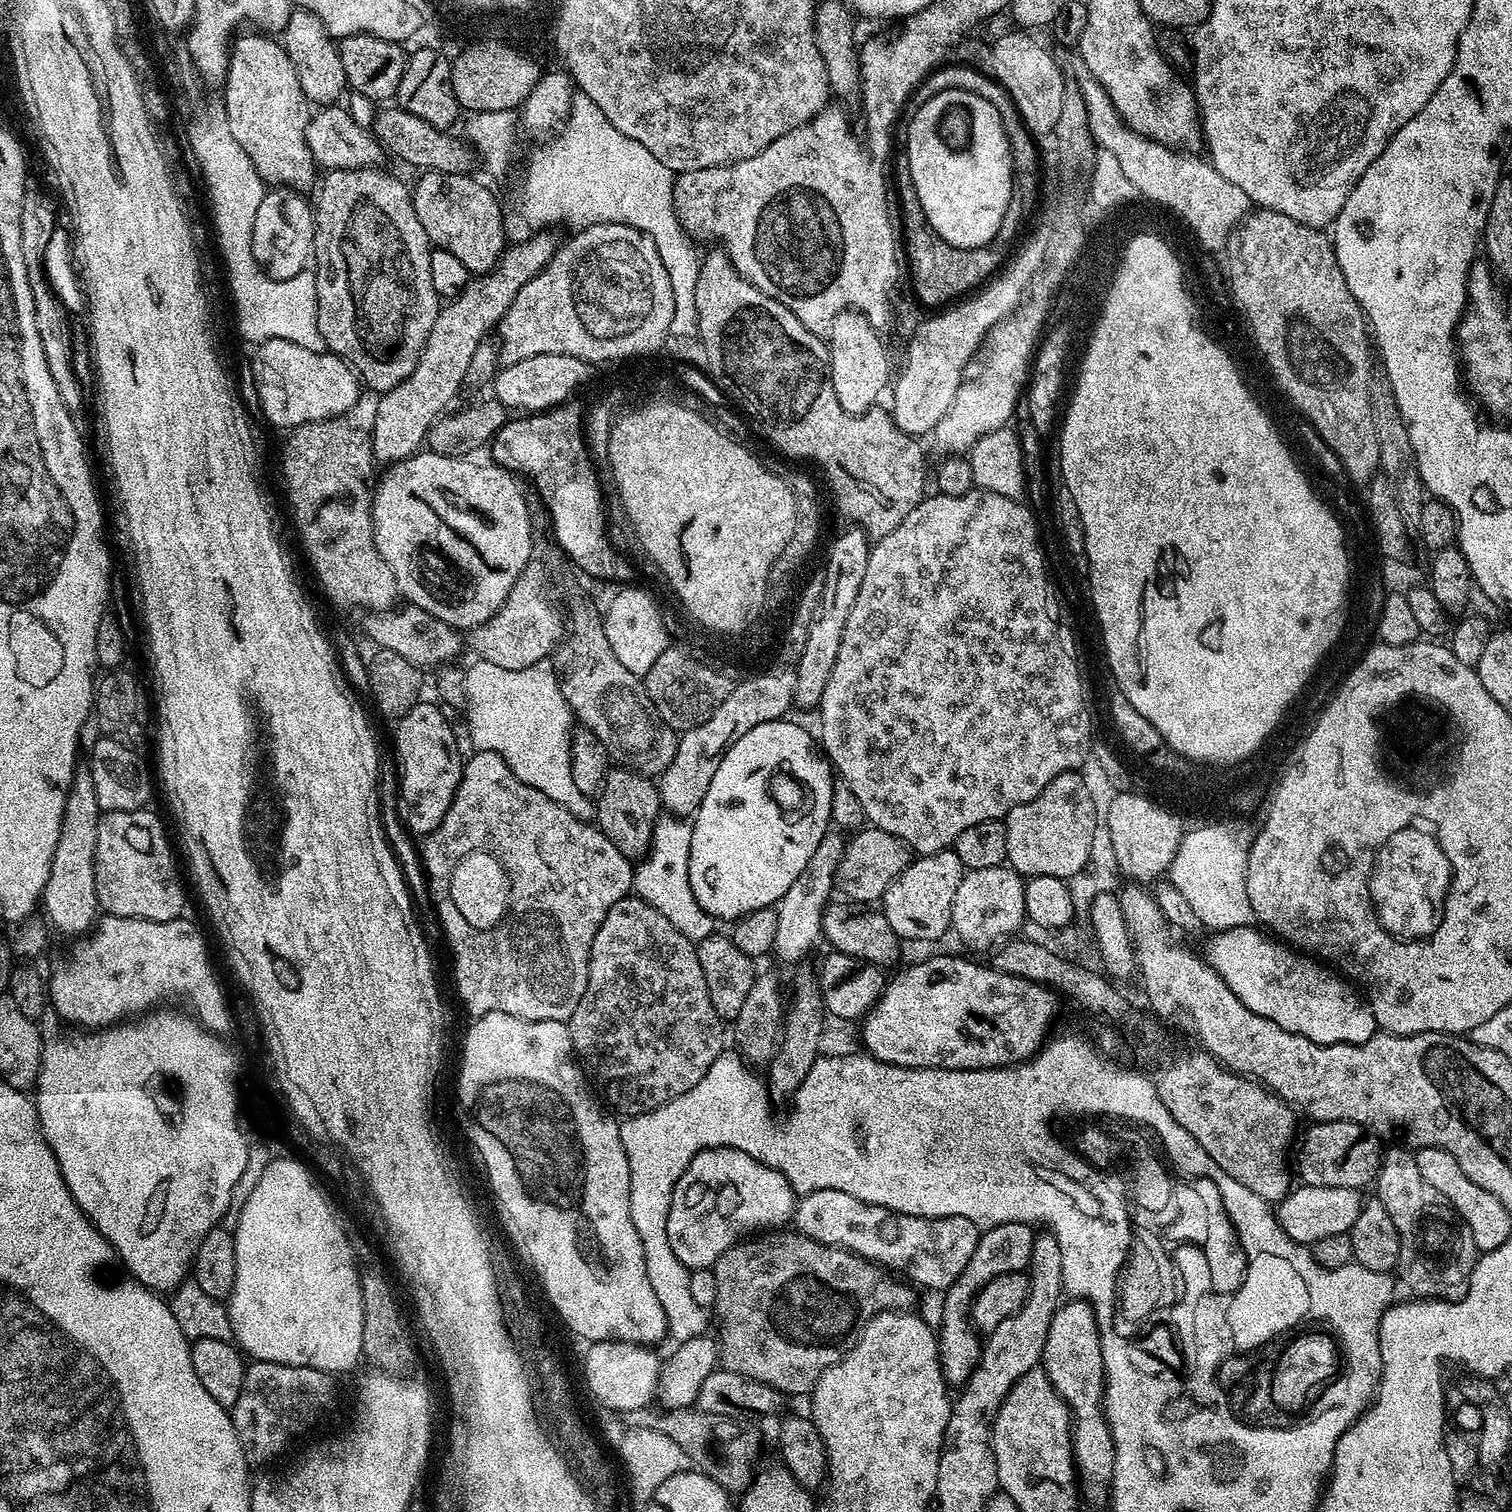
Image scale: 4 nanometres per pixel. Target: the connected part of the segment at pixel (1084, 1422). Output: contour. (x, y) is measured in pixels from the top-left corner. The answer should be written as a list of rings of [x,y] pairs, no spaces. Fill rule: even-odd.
[[[1072,1298],[1057,1308],[1050,1322],[1050,1334],[1046,1334],[1042,1367],[1056,1393],[1068,1403],[1074,1421],[1072,1458],[1076,1462],[1083,1499],[1092,1504],[1100,1504],[1103,1500],[1105,1503],[1110,1496],[1116,1450],[1111,1426],[1104,1415],[1104,1363],[1100,1331],[1094,1310],[1087,1300]]]

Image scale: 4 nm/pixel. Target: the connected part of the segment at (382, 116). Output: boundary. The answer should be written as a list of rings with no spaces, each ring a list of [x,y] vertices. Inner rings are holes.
[[[393,106],[384,108],[375,113],[370,125],[371,133],[379,142],[385,153],[397,156],[408,164],[413,164],[416,170],[435,171],[442,173],[467,173],[471,168],[474,152],[463,139],[451,136],[451,131],[430,126],[430,122],[422,122],[418,114],[410,114],[406,109]]]

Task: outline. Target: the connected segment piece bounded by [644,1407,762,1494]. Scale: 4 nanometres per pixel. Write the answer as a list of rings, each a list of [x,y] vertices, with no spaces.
[[[695,1407],[672,1410],[656,1408],[656,1411],[651,1412],[649,1411],[646,1414],[649,1415],[644,1420],[645,1427],[658,1430],[659,1433],[666,1434],[668,1438],[672,1438],[699,1471],[706,1473],[710,1479],[718,1482],[730,1494],[742,1494],[752,1484],[758,1466],[758,1463],[756,1464],[758,1454],[762,1446],[759,1430],[750,1423],[753,1421],[742,1416],[708,1414],[708,1412]]]

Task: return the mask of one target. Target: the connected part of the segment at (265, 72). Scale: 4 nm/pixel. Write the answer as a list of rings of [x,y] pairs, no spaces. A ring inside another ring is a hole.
[[[256,34],[260,36],[241,36],[237,35],[231,41],[231,47],[228,54],[228,72],[225,75],[225,80],[222,85],[224,91],[224,100],[222,99],[222,107],[224,116],[230,122],[230,134],[234,134],[234,138],[238,141],[238,146],[242,146],[242,150],[246,150],[246,154],[250,158],[250,162],[254,162],[254,170],[258,170],[258,174],[263,178],[265,185],[280,186],[284,185],[297,190],[308,190],[317,183],[318,180],[318,165],[312,159],[310,148],[304,137],[304,131],[310,119],[310,105],[306,94],[302,94],[302,86],[298,86],[298,74],[294,74],[294,62],[290,62],[290,58],[286,54],[283,43],[279,39],[273,38],[268,34]]]

